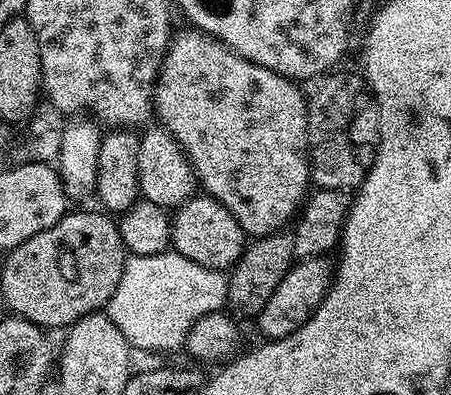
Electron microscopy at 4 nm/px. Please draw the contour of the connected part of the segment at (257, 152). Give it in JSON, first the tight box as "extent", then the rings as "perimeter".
{"extent":[154,27,311,238],"perimeter":[[[185,27],[173,34],[170,46],[166,52],[166,58],[162,61],[162,70],[158,73],[158,84],[154,86],[154,113],[159,117],[161,128],[168,130],[180,143],[180,147],[186,152],[186,158],[190,160],[190,166],[194,169],[194,175],[199,186],[202,185],[209,196],[214,197],[240,223],[240,227],[251,238],[263,237],[269,233],[277,233],[285,230],[295,220],[300,206],[308,197],[311,188],[310,180],[310,144],[306,138],[306,106],[308,104],[307,94],[301,93],[299,86],[289,77],[281,77],[276,71],[268,67],[260,67],[248,59],[244,59],[236,51],[232,51],[220,39],[205,33],[203,29]]]}

